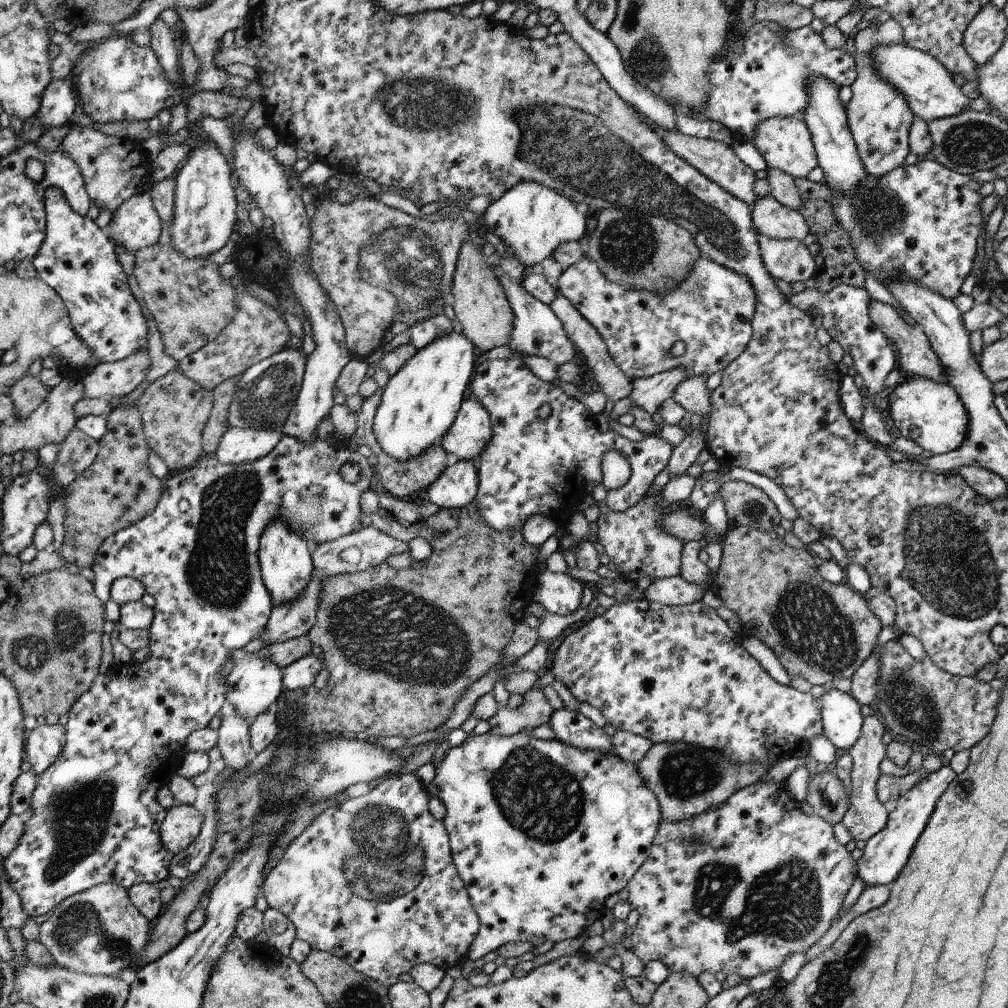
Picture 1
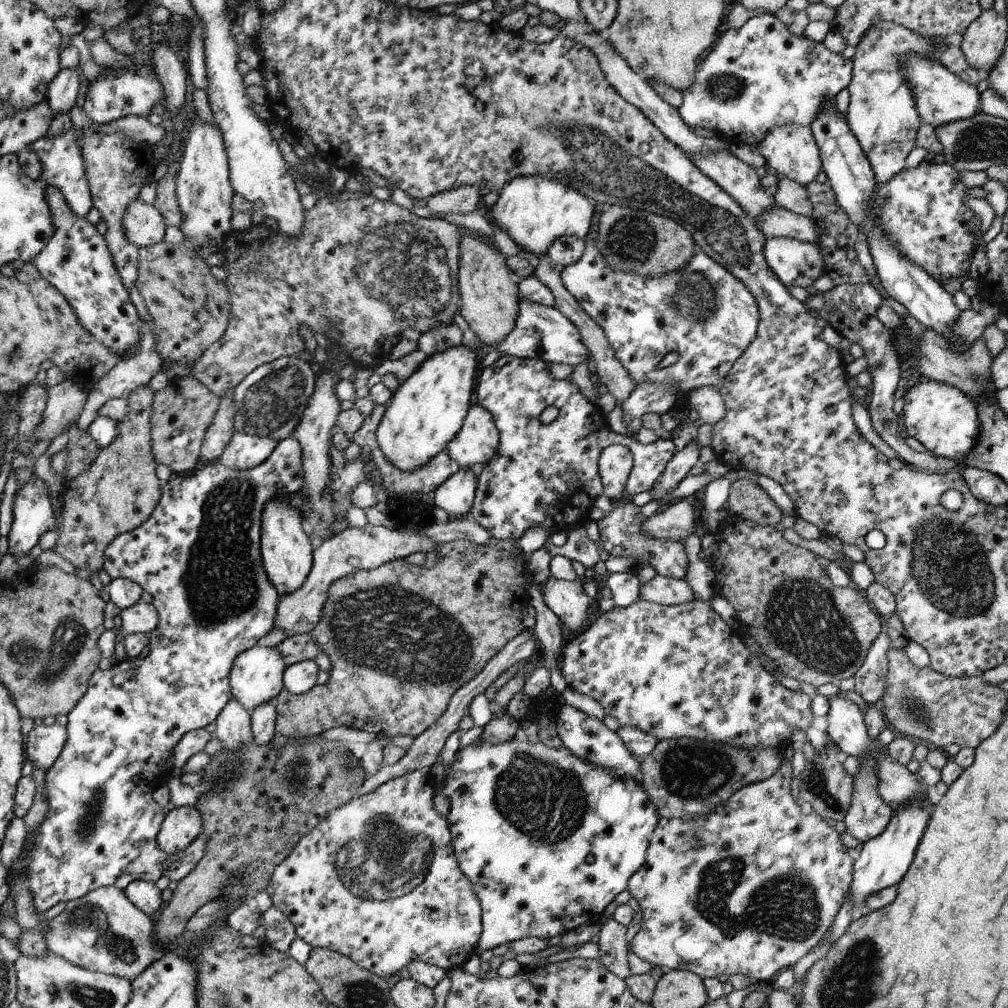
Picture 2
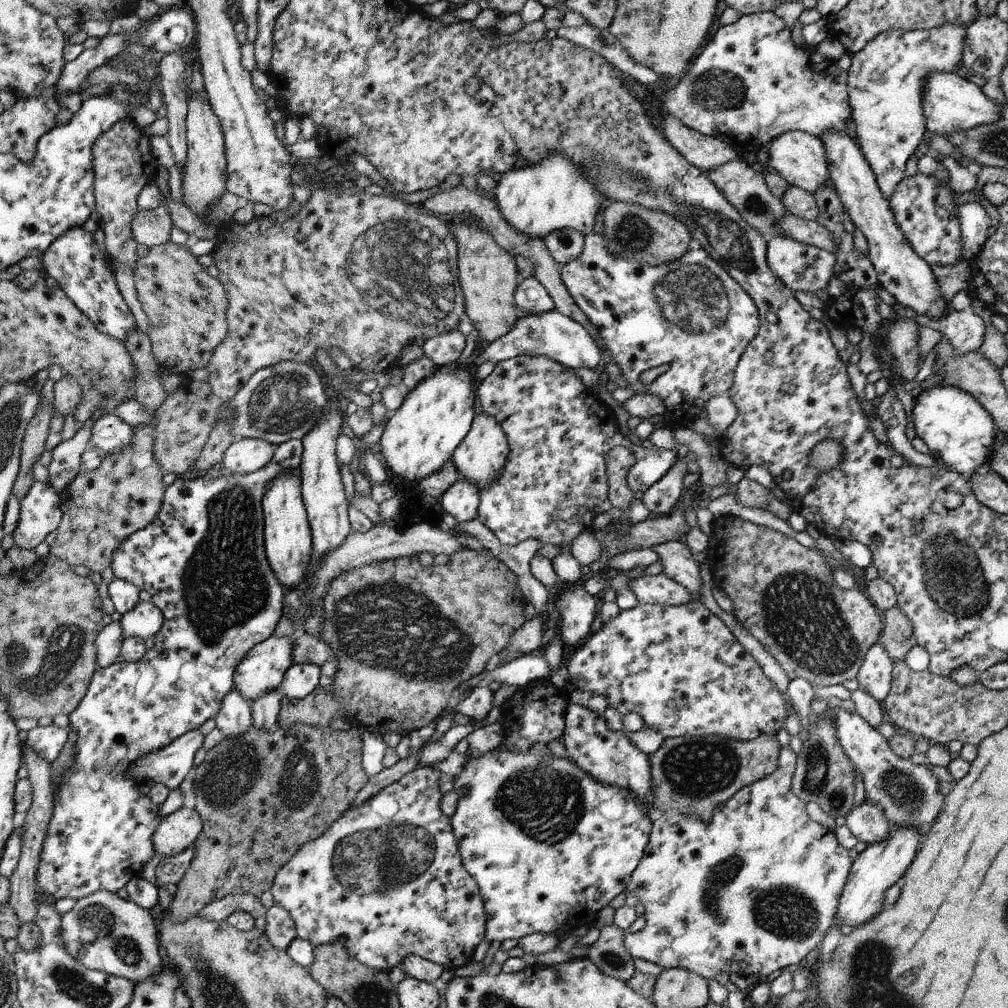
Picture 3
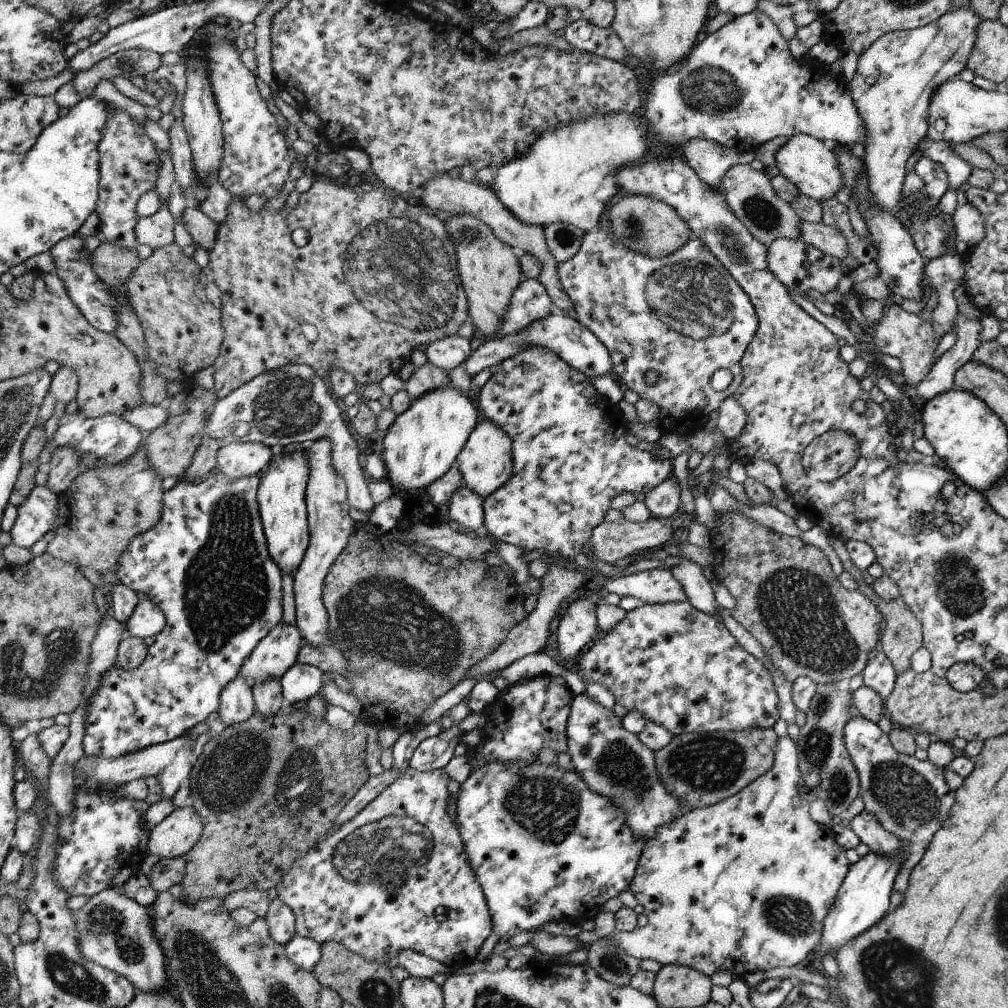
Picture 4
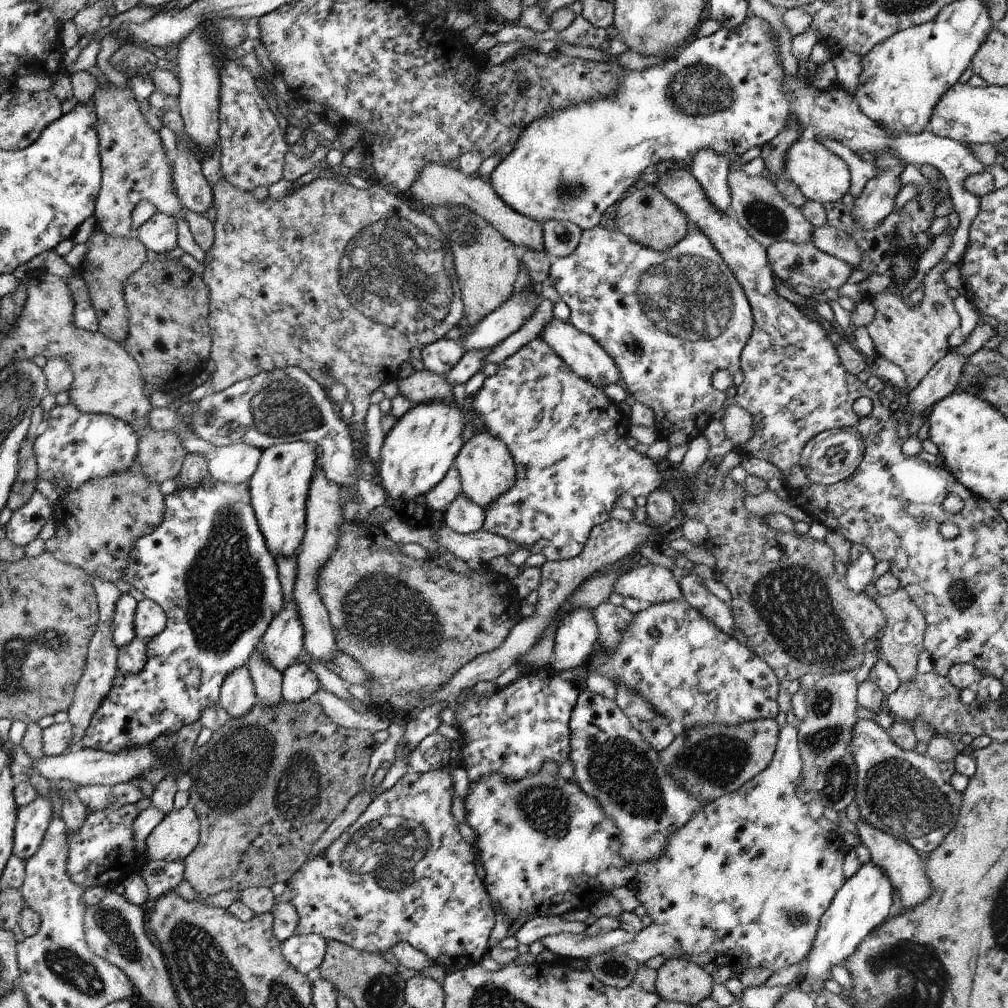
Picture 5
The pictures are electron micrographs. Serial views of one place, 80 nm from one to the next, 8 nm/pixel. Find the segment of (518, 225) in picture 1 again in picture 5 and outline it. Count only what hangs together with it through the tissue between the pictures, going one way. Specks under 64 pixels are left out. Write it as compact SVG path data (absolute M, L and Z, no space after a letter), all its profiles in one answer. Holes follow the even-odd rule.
M755 15L747 16L746 20L742 21L741 25L734 27L733 29L720 28L717 32L707 37L701 37L692 39L688 46L684 46L683 49L677 51L672 58L662 60L657 66L648 68L643 72L625 70L625 77L619 85L619 90L615 97L608 97L598 99L597 101L588 101L582 105L575 107L569 107L566 110L559 111L558 113L552 113L549 117L544 117L535 121L532 125L528 125L523 130L521 140L517 143L515 150L504 160L500 161L499 165L492 171L488 177L489 183L492 188L497 192L497 195L510 207L512 210L519 212L531 218L532 220L538 221L544 224L546 221L570 221L578 225L582 230L591 229L600 222L602 214L612 206L616 204L618 200L625 196L624 192L634 186L642 172L646 171L646 168L656 168L656 165L670 164L672 167L688 167L695 157L695 152L703 149L704 147L714 149L719 155L728 153L741 155L746 153L754 147L761 147L763 144L770 142L778 133L784 130L785 126L788 126L789 121L793 119L799 125L801 124L802 132L809 128L812 130L814 137L822 136L822 138L832 138L841 142L844 146L848 146L854 152L858 150L864 150L863 152L870 152L871 154L878 153L880 151L892 151L897 157L900 157L906 164L914 164L916 167L921 165L930 165L937 168L946 179L948 185L949 196L954 204L954 210L958 213L960 223L953 236L953 241L944 257L952 264L958 265L961 258L963 257L969 241L969 228L974 218L976 218L980 210L980 197L970 194L964 187L964 181L973 174L981 173L986 170L985 166L977 159L972 151L969 149L969 145L960 144L955 140L936 136L930 131L926 130L917 135L891 135L884 130L882 126L878 126L871 118L868 118L859 107L859 104L844 87L841 87L837 83L831 89L821 91L817 89L815 85L814 76L808 78L803 76L790 76L786 75L786 72L782 68L780 62L780 46L778 41L773 37L773 29L768 21Z

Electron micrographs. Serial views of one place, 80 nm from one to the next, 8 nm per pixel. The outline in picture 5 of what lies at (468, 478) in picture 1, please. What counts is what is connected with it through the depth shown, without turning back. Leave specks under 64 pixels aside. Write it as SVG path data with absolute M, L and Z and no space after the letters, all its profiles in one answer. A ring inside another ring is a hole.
M463 492L452 501L444 512L444 522L460 534L480 531L486 520L486 510L469 499Z

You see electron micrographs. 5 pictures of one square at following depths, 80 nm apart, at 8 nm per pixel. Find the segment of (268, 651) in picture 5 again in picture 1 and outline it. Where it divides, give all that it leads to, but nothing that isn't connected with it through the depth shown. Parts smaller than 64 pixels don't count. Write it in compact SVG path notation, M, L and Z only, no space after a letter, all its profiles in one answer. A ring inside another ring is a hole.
M241 648L231 650L228 658L234 664L225 682L227 688L226 702L236 706L241 717L251 724L258 715L272 710L284 691L283 675L278 665L268 659L260 658L254 653L245 652Z

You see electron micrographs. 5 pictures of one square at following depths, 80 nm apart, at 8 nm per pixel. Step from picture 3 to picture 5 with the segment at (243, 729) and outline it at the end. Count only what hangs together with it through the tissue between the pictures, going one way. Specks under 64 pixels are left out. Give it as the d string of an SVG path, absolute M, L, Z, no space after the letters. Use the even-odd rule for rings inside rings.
M248 665L231 672L223 682L222 694L219 698L219 705L230 718L244 717L251 712L257 702L255 683Z

